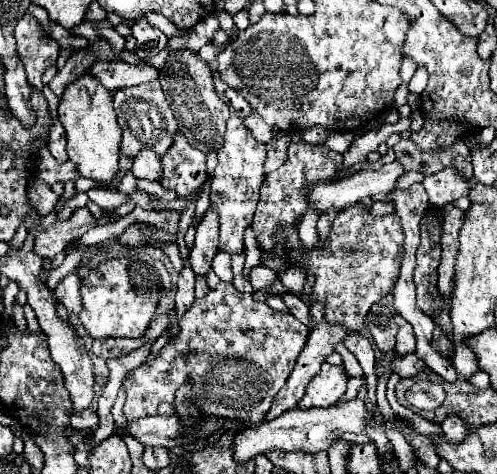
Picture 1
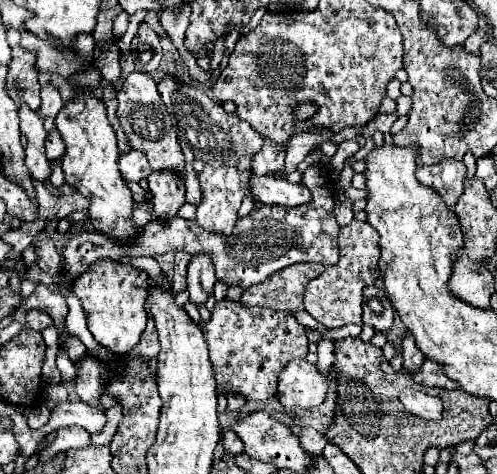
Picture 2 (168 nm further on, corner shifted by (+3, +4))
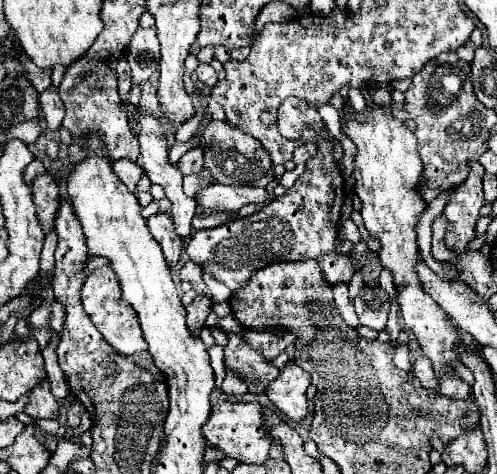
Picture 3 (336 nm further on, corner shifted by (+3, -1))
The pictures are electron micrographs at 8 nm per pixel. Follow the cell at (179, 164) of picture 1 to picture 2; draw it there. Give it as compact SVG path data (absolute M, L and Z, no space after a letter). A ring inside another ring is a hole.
M152 172L148 176L152 194L152 212L158 222L170 222L186 202L184 182L174 172Z

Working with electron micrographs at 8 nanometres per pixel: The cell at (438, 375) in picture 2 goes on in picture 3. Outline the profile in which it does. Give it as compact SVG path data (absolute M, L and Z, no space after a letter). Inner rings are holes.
M442 377L438 393L448 397L448 399L470 399L470 401L474 401L472 387L458 377Z

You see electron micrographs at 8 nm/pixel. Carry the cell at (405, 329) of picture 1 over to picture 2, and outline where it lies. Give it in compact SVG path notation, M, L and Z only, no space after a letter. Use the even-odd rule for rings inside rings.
M412 334L404 336L402 346L400 346L400 354L404 358L404 368L410 370L410 372L418 372L418 368L424 362L424 358L422 358L422 352L416 348L416 342L414 342Z

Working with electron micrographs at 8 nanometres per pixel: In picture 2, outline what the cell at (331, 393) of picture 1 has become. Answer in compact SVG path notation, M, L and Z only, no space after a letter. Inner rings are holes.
M302 358L290 360L290 364L282 370L282 376L278 376L276 398L286 410L312 410L324 402L326 390L328 378L322 376L314 364Z

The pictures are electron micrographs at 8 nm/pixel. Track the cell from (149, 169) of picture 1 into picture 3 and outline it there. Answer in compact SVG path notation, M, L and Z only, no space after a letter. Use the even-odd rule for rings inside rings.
M118 159L118 161L112 163L112 169L114 169L114 173L118 175L118 179L120 179L132 193L136 191L138 181L144 177L142 167L140 167L138 163L134 163L134 161L122 161L122 159Z

